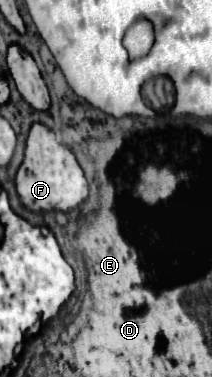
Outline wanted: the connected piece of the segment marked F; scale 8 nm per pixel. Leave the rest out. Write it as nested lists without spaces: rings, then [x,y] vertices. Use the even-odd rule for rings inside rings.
[[[34,123],[30,129],[26,157],[16,175],[16,193],[20,197],[20,203],[28,211],[36,211],[36,213],[40,211],[70,213],[74,207],[78,207],[88,199],[88,183],[74,153],[62,147],[46,125]]]

